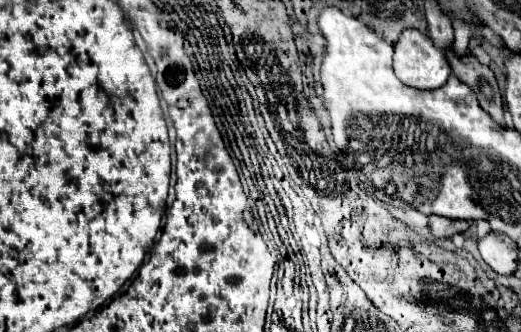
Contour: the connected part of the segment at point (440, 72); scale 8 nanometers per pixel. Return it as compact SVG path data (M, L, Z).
M413 28L403 30L395 42L393 70L405 86L417 90L441 88L451 74L445 54L435 48L427 34Z

